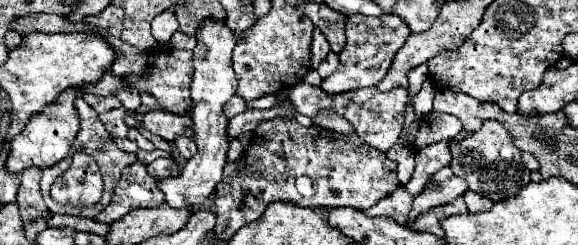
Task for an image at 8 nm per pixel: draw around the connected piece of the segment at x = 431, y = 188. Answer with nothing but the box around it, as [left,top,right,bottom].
[410,166,468,220]

